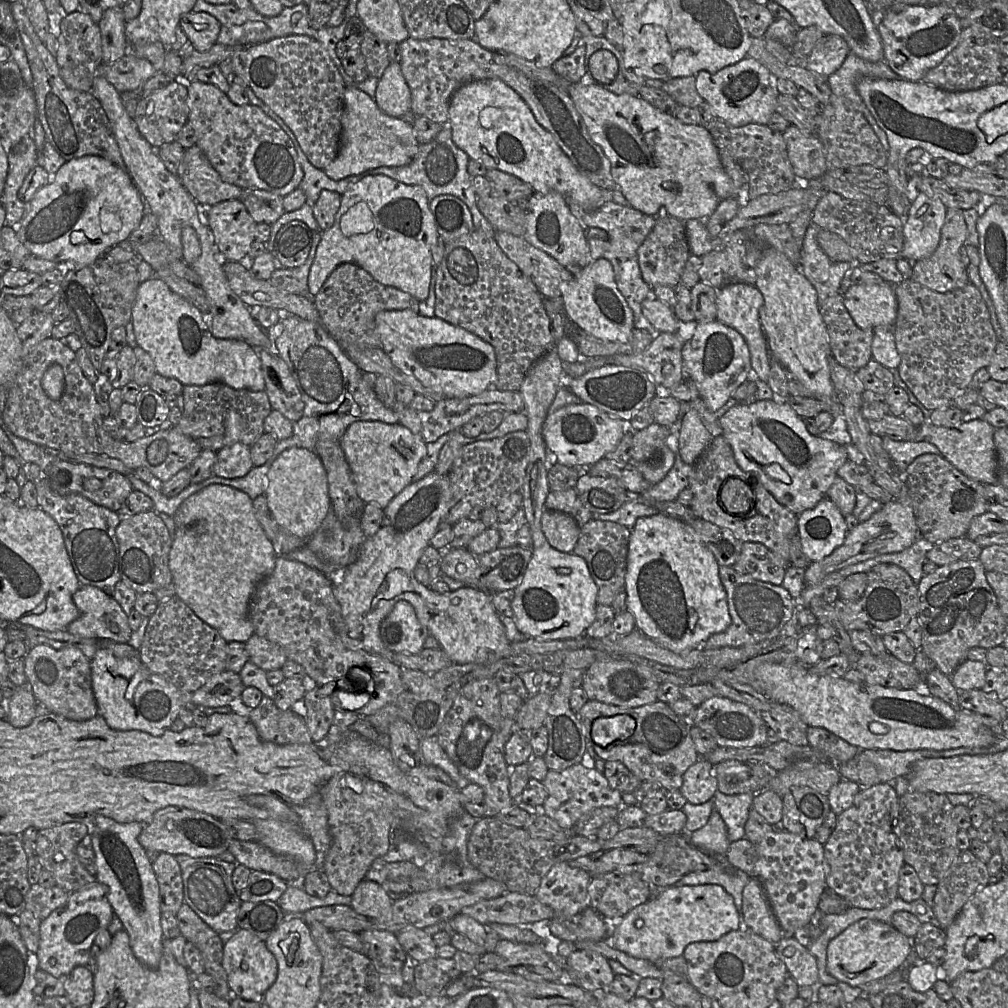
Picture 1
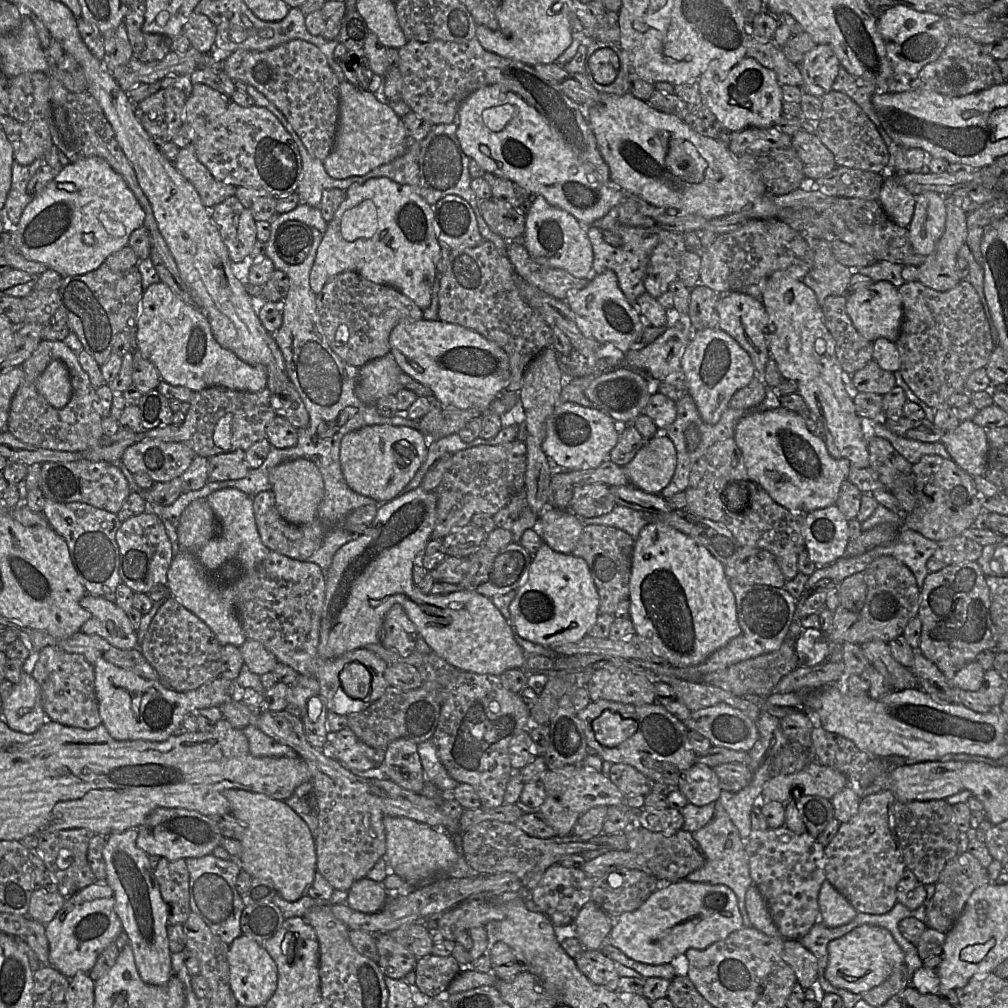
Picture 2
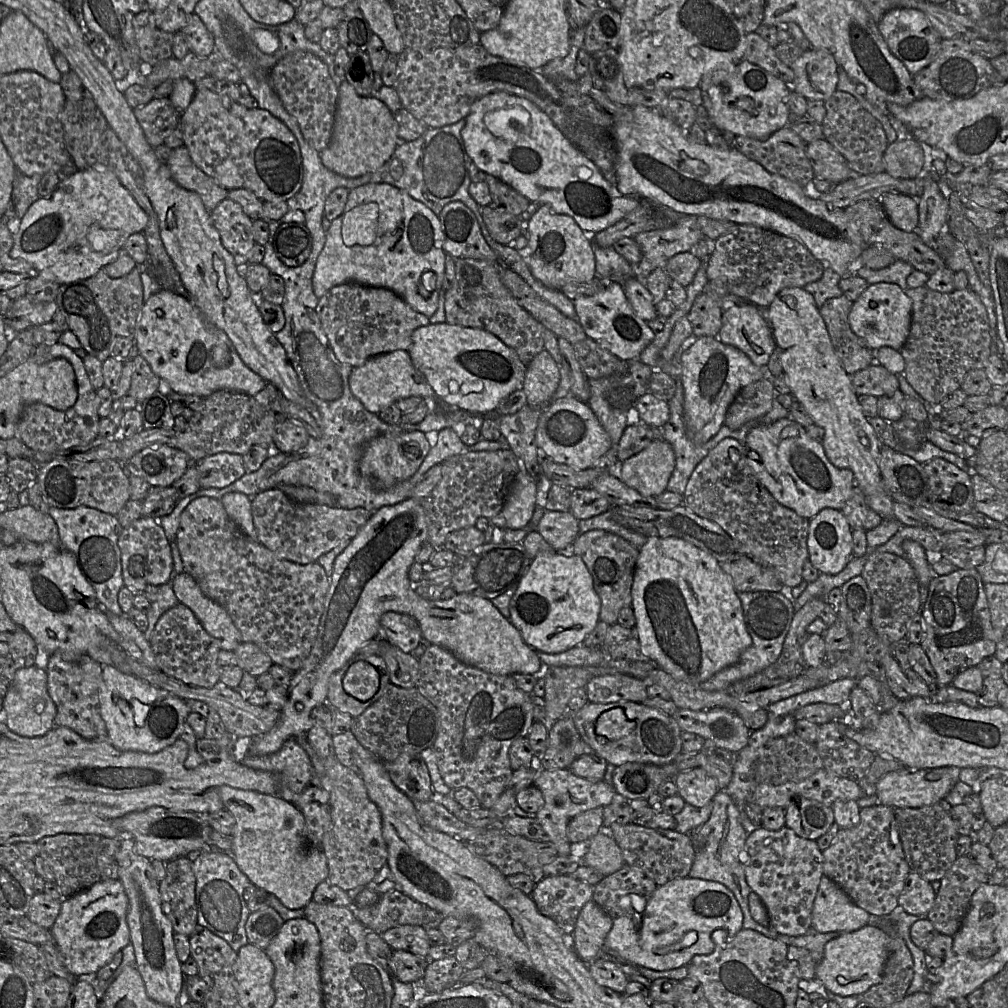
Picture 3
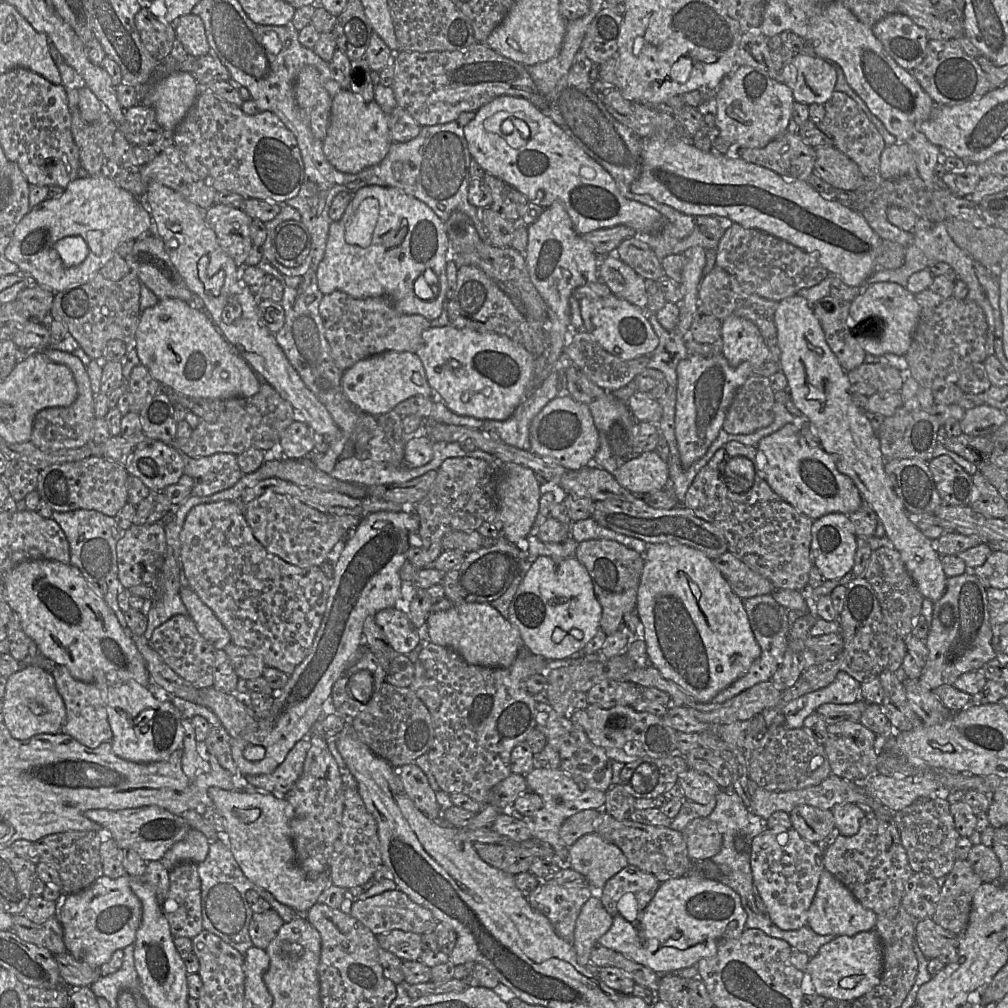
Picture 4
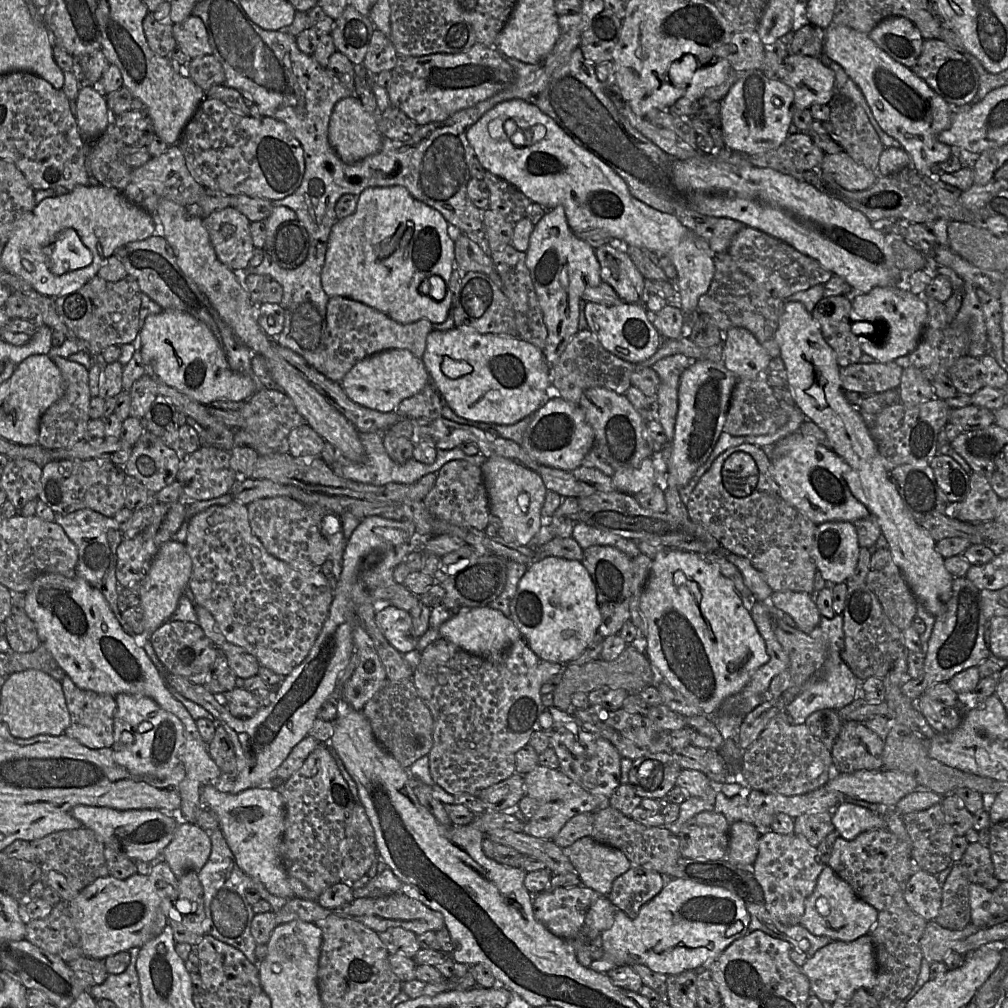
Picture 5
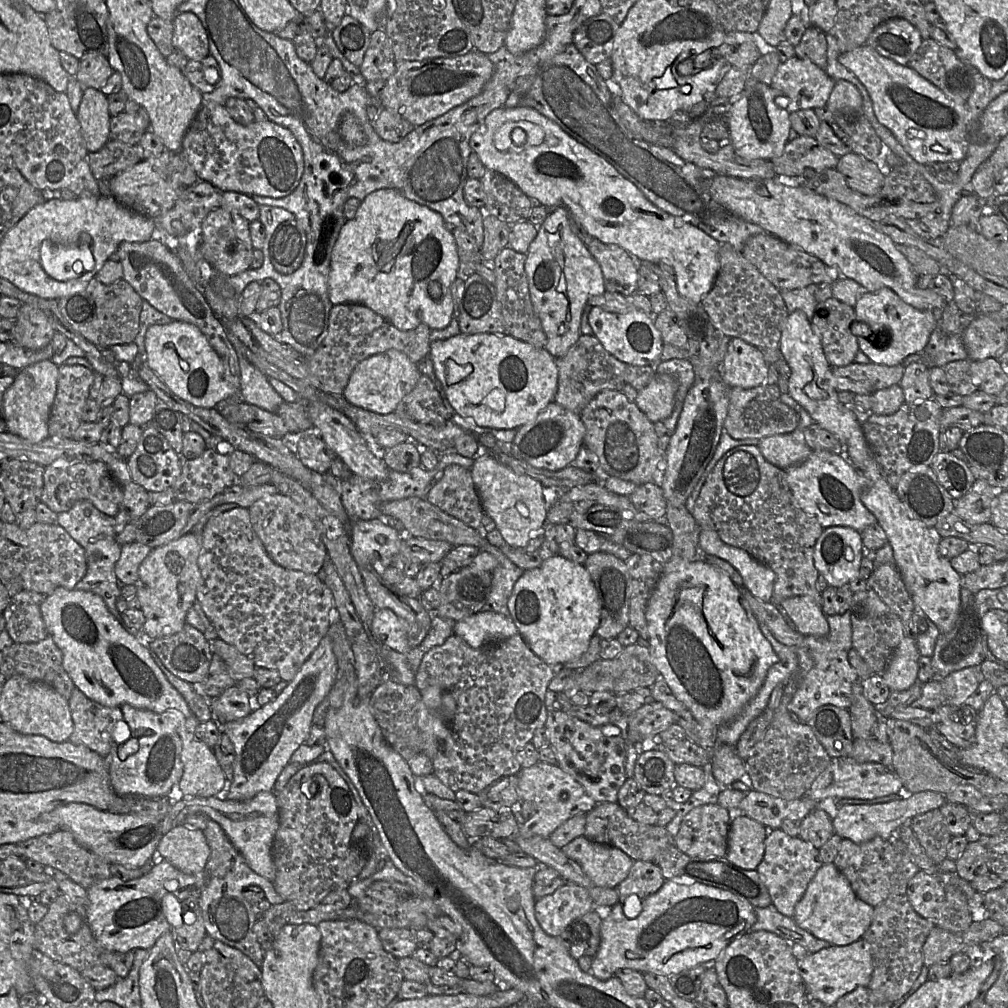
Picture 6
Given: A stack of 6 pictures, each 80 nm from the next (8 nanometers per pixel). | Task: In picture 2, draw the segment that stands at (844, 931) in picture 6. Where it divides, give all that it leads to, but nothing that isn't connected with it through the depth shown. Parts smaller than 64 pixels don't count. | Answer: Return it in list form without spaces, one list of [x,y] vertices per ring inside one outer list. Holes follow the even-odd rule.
[[[827,879],[820,888],[818,905],[818,921],[829,928],[845,925],[858,914],[858,911]]]

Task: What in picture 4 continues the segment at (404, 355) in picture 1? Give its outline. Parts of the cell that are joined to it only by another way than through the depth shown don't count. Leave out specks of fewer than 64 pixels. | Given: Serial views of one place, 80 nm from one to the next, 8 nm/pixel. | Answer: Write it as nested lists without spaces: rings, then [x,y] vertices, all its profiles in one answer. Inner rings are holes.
[[[451,325],[430,327],[422,333],[421,346],[415,353],[421,360],[430,387],[454,413],[477,419],[506,420],[532,391],[535,359],[523,345],[493,332],[456,328]]]

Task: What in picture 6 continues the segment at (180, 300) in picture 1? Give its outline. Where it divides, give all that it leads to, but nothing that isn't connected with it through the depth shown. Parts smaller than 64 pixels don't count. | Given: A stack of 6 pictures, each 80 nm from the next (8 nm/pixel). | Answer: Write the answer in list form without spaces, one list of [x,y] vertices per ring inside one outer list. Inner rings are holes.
[[[177,320],[151,325],[145,335],[145,350],[149,368],[175,395],[194,406],[215,408],[220,401],[234,395],[219,355],[195,325]]]

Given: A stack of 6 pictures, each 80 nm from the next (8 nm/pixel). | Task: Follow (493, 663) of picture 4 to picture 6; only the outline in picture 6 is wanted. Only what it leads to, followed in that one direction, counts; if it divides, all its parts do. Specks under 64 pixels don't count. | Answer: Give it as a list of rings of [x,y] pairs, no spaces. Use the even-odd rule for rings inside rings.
[[[480,611],[453,626],[453,634],[473,648],[499,643],[517,633],[518,628],[511,617],[492,611]]]

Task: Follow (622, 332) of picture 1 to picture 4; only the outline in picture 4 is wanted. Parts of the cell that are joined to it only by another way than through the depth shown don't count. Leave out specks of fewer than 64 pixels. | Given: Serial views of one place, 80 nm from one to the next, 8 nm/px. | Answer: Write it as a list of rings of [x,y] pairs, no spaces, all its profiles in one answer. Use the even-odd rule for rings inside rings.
[[[610,294],[598,300],[579,300],[584,331],[608,353],[623,359],[631,360],[652,353],[659,344],[659,338],[648,321],[648,312],[628,301]]]

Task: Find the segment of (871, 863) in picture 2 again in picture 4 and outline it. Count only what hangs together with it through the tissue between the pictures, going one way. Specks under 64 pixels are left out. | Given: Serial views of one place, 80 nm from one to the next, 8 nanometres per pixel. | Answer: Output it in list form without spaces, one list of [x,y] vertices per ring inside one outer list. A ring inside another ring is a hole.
[[[873,813],[865,814],[855,835],[839,835],[823,858],[824,869],[844,884],[865,908],[877,915],[901,905],[905,884],[914,873],[894,821],[881,820]]]

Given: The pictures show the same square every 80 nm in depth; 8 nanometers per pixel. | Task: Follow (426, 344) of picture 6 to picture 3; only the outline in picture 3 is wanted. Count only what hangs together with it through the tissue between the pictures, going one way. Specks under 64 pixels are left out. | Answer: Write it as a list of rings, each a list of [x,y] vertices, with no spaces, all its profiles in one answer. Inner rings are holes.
[[[344,283],[332,287],[324,296],[319,298],[316,312],[336,358],[341,363],[348,364],[353,368],[361,366],[368,359],[378,355],[396,350],[408,351],[412,343],[413,332],[419,327],[430,324],[427,316],[415,311],[395,292],[386,288],[356,283]]]

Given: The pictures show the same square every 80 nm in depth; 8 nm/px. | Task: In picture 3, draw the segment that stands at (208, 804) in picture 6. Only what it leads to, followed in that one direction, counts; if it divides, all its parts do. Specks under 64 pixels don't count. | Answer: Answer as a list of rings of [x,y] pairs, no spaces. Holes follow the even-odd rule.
[[[227,785],[218,788],[224,809],[235,819],[231,855],[239,869],[257,887],[274,894],[289,909],[304,909],[317,885],[327,880],[327,858],[308,839],[300,809],[278,795],[242,790]]]

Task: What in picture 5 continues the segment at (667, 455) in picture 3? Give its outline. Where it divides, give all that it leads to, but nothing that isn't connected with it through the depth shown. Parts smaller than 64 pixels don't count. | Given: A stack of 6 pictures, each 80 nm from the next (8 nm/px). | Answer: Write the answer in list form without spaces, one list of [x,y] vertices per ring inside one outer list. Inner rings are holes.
[[[652,457],[641,462],[636,468],[619,468],[611,477],[619,492],[635,495],[647,487],[657,485],[657,471]]]

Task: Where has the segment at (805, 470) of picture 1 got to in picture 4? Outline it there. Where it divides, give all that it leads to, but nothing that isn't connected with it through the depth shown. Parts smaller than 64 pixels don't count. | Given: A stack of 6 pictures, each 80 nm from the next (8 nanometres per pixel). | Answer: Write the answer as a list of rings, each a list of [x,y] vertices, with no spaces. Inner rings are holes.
[[[798,423],[786,424],[761,439],[756,459],[759,471],[763,472],[771,489],[812,520],[834,512],[849,515],[861,507],[863,499],[853,481],[837,470],[832,455],[822,447],[809,445]]]

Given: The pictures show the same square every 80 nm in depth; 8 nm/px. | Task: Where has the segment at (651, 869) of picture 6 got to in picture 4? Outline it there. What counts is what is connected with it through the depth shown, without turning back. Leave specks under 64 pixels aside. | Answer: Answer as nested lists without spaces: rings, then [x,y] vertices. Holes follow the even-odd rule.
[[[629,864],[599,890],[600,900],[613,918],[622,916],[633,923],[653,899],[659,886],[655,876]]]

